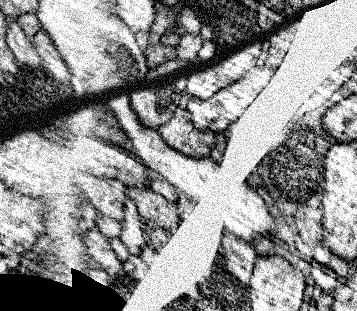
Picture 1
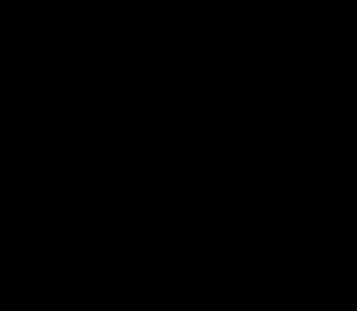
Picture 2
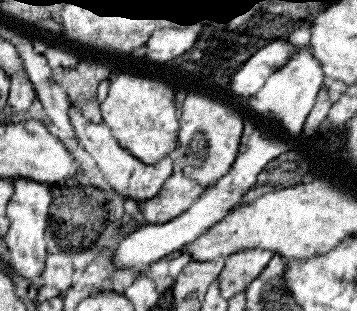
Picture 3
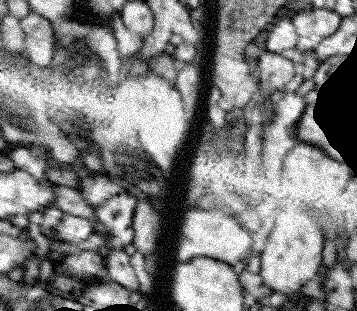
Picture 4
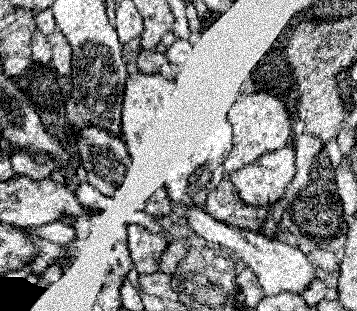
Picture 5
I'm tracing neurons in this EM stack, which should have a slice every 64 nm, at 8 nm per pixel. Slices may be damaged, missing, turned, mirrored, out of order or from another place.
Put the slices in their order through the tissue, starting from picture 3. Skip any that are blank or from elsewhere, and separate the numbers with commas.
3, 1, 5, 4

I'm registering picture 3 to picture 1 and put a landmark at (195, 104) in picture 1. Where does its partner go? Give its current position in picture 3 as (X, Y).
(162, 173)

